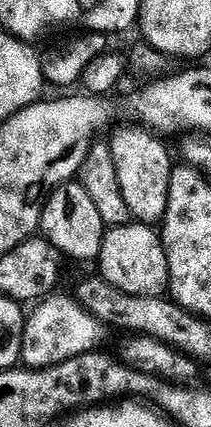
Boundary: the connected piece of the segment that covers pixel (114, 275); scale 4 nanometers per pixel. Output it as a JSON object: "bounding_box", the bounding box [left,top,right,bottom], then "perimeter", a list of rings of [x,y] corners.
{"bounding_box":[98,223,168,297],"perimeter":[[[129,223],[109,228],[101,243],[98,265],[99,276],[118,287],[118,291],[126,291],[130,295],[159,297],[168,288],[167,257],[163,243],[159,232],[148,223]]]}

